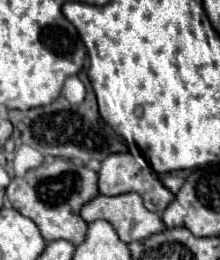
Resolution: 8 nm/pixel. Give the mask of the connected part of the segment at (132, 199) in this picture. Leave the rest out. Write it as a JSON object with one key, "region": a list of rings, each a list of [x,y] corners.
{"region":[[[122,193],[116,197],[96,195],[80,209],[80,217],[86,223],[96,219],[110,221],[124,243],[142,241],[164,229],[162,219],[144,207],[138,193]]]}

